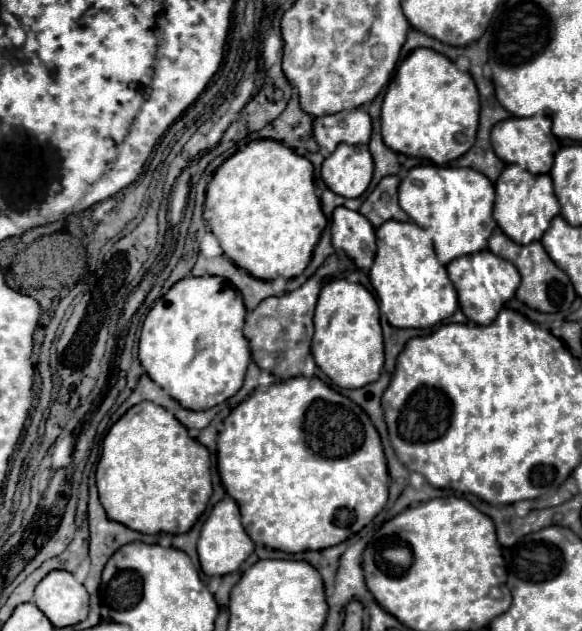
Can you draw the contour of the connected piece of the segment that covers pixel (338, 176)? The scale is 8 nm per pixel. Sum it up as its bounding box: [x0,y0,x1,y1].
[321,144,373,198]

